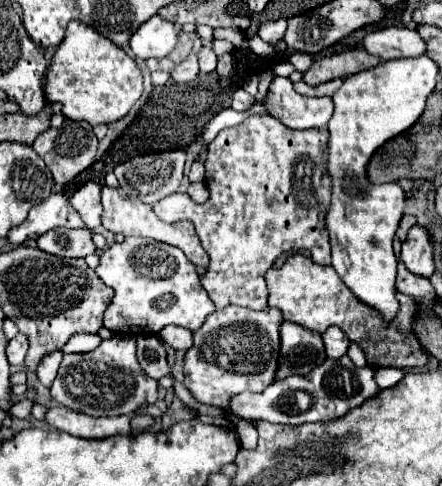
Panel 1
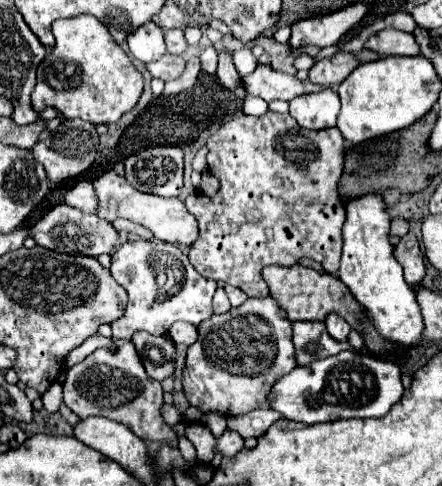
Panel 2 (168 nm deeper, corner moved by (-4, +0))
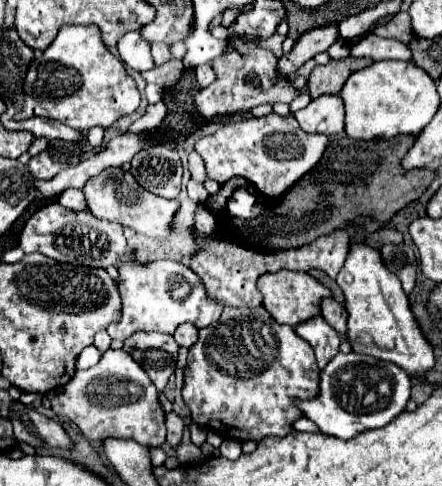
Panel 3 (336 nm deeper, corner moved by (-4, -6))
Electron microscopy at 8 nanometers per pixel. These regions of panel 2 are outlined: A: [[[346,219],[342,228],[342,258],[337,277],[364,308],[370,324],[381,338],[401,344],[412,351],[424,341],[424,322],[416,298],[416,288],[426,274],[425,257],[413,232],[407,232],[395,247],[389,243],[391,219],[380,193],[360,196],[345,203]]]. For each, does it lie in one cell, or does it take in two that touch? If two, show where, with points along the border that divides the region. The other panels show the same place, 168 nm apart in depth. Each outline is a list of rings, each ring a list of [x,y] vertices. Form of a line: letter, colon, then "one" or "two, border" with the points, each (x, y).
A: two, border (394, 247), (393, 254), (402, 269), (404, 279), (415, 288)

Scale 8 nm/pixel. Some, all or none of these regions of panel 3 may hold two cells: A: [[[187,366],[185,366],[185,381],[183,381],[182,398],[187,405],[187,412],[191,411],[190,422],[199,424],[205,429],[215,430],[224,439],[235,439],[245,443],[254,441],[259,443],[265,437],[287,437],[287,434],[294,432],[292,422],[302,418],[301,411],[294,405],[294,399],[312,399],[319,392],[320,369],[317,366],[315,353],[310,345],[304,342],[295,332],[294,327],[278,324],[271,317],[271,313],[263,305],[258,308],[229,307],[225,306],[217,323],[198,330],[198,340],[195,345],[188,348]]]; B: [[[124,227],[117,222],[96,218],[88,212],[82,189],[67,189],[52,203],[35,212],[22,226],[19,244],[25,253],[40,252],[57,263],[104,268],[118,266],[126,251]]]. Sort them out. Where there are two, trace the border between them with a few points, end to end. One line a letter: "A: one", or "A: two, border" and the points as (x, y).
A: one
B: two, border (57, 199), (60, 205), (68, 209), (87, 211)

